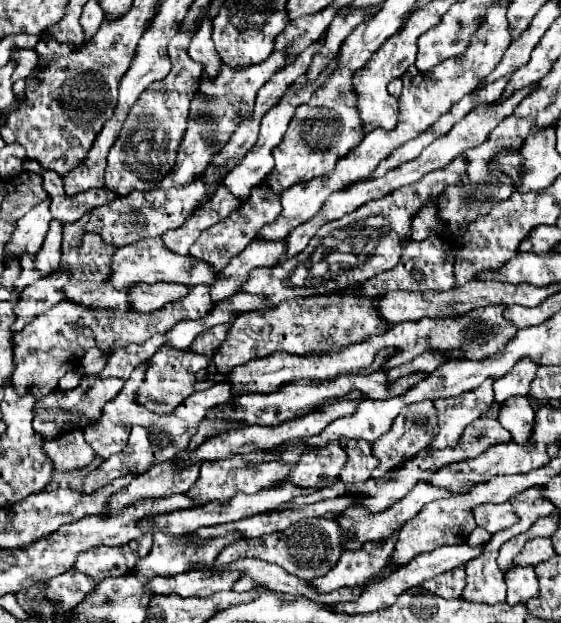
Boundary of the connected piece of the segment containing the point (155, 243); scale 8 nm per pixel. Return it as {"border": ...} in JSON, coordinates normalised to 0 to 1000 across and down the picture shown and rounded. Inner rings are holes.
{"border":[[[276,379],[269,385],[248,385],[241,392],[226,392],[219,398],[209,398],[201,408],[201,440],[198,453],[205,462],[223,462],[230,456],[244,453],[319,453],[333,459],[348,456],[380,456],[390,443],[383,430],[376,430],[362,417],[340,417],[340,411],[319,411],[298,398],[291,398],[291,382]]]}

